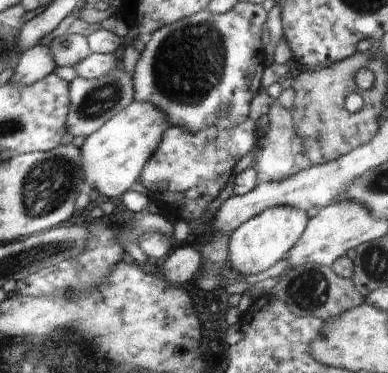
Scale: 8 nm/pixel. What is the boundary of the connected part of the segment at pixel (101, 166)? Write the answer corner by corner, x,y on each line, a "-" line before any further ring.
134,100
122,112
115,114
86,137
79,147
86,186
90,190
98,190
105,200
122,196
139,179
143,166
160,144
166,126
168,122
165,114
147,102

